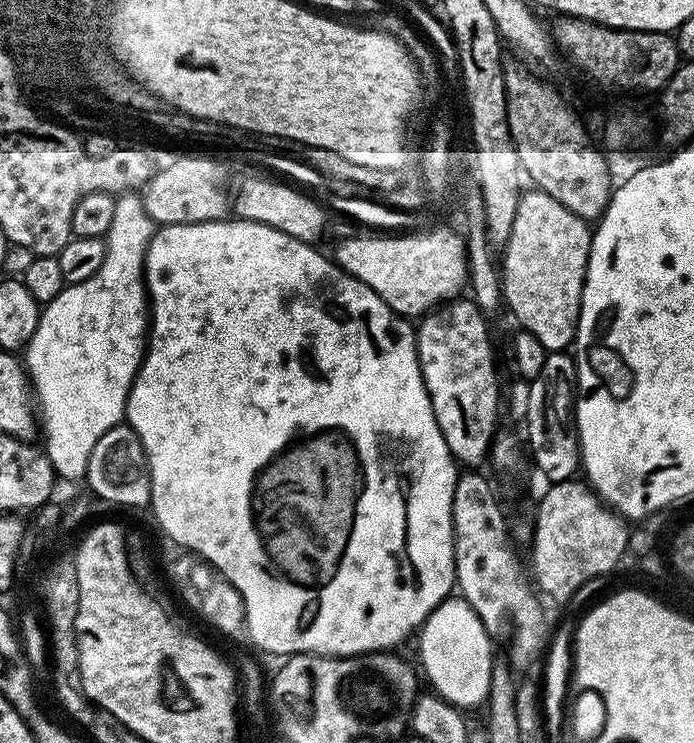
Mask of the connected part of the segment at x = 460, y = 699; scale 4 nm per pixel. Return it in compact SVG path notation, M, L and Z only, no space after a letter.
M449 598L446 600L443 600L443 602L441 602L441 604L439 604L439 606L436 608L434 616L435 618L429 618L425 620L422 627L419 629L419 632L418 632L418 637L420 636L420 664L421 664L421 665L419 664L419 667L422 669L422 672L423 672L422 667L424 667L424 672L426 675L428 675L429 682L432 683L434 687L436 687L436 688L433 688L435 695L439 696L441 700L446 700L448 701L449 704L455 704L456 707L461 710L467 710L467 708L476 708L479 706L479 704L481 707L481 705L483 705L485 701L487 701L488 691L490 690L490 674L492 673L492 665L494 663L494 657L492 657L492 644L494 644L493 637L489 636L488 631L486 630L486 626L482 626L482 618L478 618L478 614L474 614L474 610L472 609L472 607L468 605L465 602L465 600L463 600L463 598Z

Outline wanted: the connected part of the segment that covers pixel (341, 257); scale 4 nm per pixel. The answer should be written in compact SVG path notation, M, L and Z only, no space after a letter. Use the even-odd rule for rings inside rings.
M428 228L425 232L372 234L341 239L336 245L336 265L346 274L358 278L386 306L405 318L423 317L437 305L457 299L468 282L468 250L465 237L452 228Z

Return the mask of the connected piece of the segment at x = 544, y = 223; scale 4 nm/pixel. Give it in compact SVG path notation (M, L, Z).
M539 190L525 191L518 202L518 214L514 214L514 226L507 244L503 245L504 270L502 268L502 300L516 315L519 327L534 334L538 342L549 352L562 352L573 347L576 327L580 317L580 303L584 289L584 271L588 269L588 255L592 249L592 232L589 221L566 210L562 202L550 198Z

